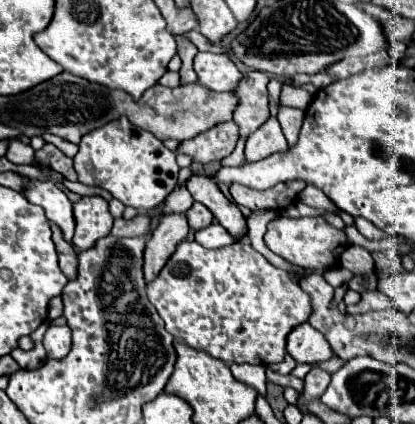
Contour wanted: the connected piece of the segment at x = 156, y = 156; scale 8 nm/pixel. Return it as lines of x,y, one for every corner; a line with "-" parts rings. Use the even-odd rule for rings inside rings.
119,117
103,127
97,127
81,137
79,153
75,155
75,171
79,181
107,189
115,199
135,209
153,209
173,191
179,177
175,153
167,149
153,133
143,131

